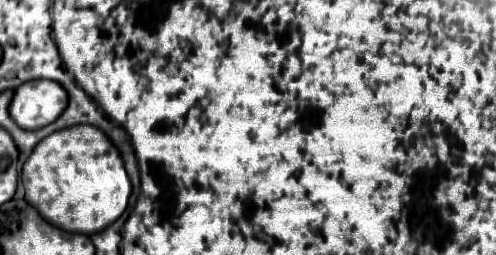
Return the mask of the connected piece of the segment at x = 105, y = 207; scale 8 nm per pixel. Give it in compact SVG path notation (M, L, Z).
M71 126L41 140L21 170L25 200L53 226L67 232L95 234L113 224L127 208L131 182L121 152L95 126Z

